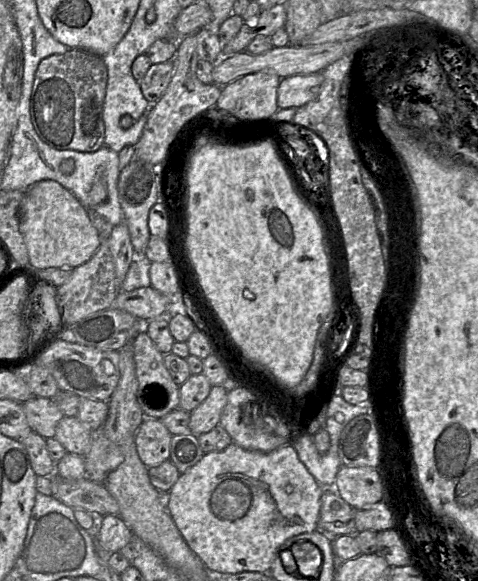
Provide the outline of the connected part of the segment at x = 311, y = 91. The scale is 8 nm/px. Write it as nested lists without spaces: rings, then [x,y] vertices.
[[[322,72],[297,74],[281,78],[277,89],[278,108],[299,108],[314,100],[320,92],[322,83]]]

